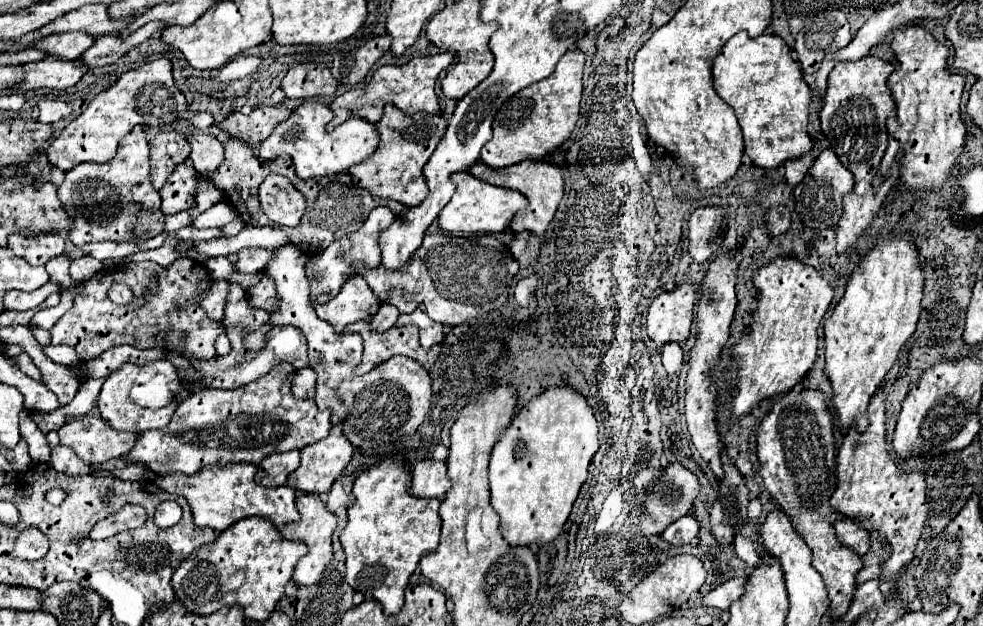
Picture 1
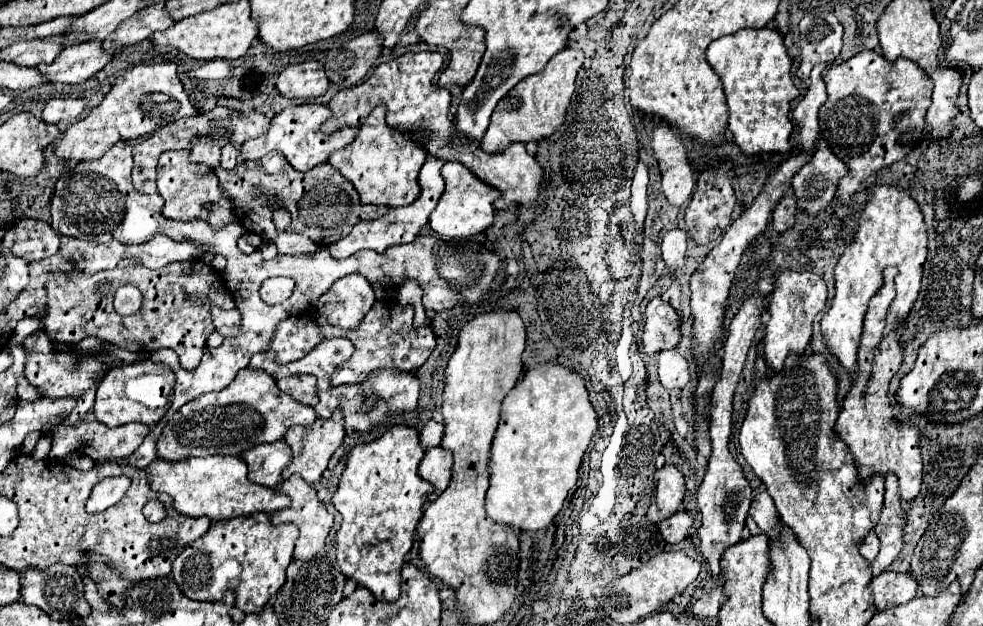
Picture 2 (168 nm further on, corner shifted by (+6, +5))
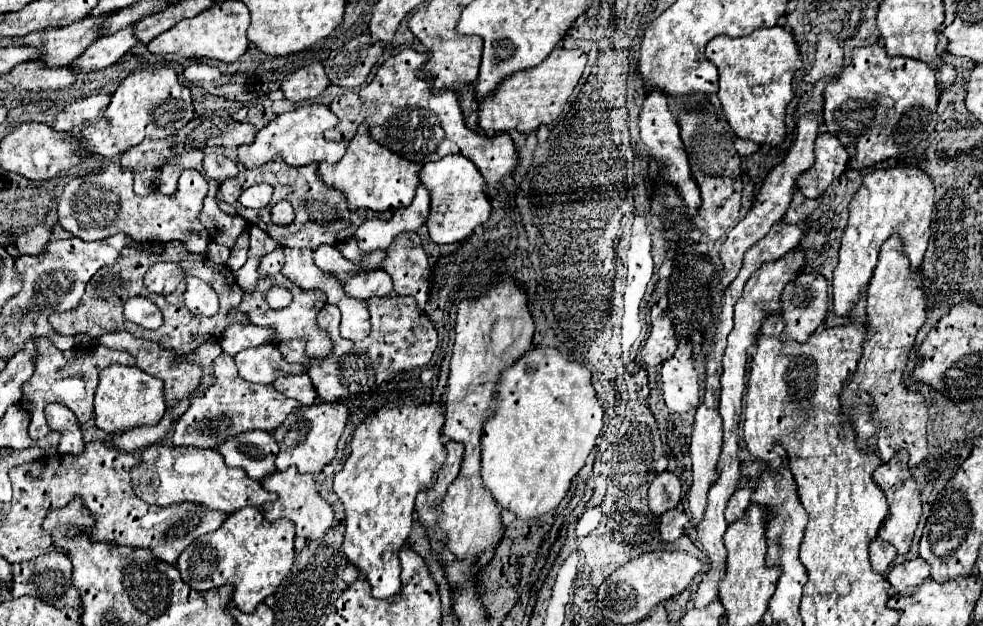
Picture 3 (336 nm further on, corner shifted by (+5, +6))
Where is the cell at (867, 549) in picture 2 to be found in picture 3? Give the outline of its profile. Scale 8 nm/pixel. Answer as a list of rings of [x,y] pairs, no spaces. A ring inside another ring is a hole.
[[[876,538],[870,544],[870,562],[878,574],[886,574],[886,570],[894,562],[894,558],[896,558],[896,548],[892,544],[884,542],[882,538]]]

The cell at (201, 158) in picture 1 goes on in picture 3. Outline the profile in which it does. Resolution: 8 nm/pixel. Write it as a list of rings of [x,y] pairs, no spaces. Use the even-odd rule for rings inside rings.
[[[206,152],[204,172],[206,172],[206,176],[214,178],[216,182],[224,182],[224,180],[228,180],[228,178],[234,178],[240,170],[238,170],[238,166],[236,166],[232,160],[228,160],[224,154]]]

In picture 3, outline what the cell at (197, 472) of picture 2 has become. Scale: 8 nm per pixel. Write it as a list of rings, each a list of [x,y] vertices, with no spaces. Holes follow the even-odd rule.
[[[152,444],[142,452],[140,464],[136,464],[130,474],[136,494],[144,502],[156,506],[170,506],[174,502],[198,502],[212,510],[232,514],[244,506],[262,508],[266,502],[276,500],[276,494],[264,490],[258,480],[248,478],[242,468],[228,468],[216,450]]]

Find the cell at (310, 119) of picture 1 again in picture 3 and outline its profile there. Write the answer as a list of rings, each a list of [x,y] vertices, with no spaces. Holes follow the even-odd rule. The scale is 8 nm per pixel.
[[[306,104],[292,112],[280,114],[276,120],[272,120],[256,134],[252,146],[248,144],[238,148],[238,162],[250,170],[276,158],[282,158],[290,166],[308,166],[312,162],[336,164],[346,154],[346,142],[328,142],[324,140],[324,132],[334,128],[338,123],[337,116],[330,108],[320,104]]]

